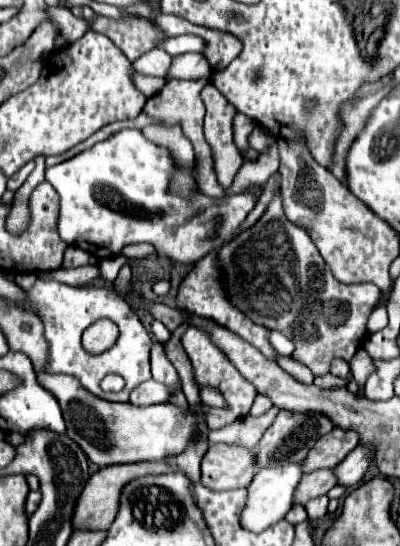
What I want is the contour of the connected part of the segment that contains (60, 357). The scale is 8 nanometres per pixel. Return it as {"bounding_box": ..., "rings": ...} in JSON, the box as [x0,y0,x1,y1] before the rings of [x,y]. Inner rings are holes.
{"bounding_box":[20,278,154,402],"rings":[[[38,278],[32,290],[26,294],[30,298],[30,304],[20,304],[20,306],[34,310],[42,318],[44,328],[46,328],[46,340],[50,346],[50,358],[48,358],[46,370],[54,374],[76,376],[80,378],[86,390],[110,402],[126,402],[130,392],[138,384],[152,378],[150,376],[150,348],[154,340],[150,332],[142,326],[138,314],[124,300],[120,300],[108,286],[68,286],[68,284],[60,284],[54,280]],[[102,316],[110,318],[118,326],[120,336],[114,342],[114,346],[108,348],[106,352],[90,354],[82,348],[80,338],[82,338],[82,332]],[[106,374],[120,374],[126,380],[126,386],[116,394],[104,392],[100,388],[100,380]]]}

